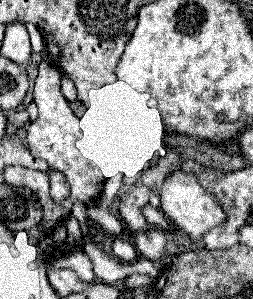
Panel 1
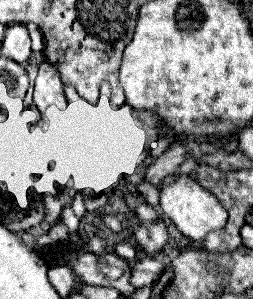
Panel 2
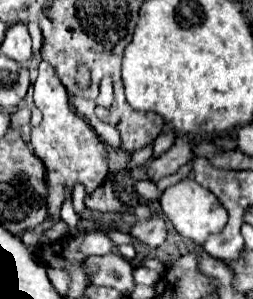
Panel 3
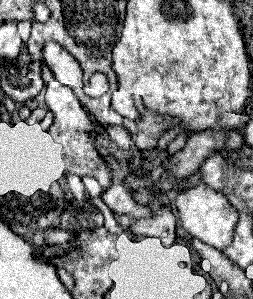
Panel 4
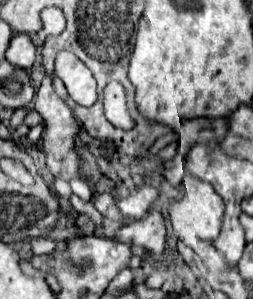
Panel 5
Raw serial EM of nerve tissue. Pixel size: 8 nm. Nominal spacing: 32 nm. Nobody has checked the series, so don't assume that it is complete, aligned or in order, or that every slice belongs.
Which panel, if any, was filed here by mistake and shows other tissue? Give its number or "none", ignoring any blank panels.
none

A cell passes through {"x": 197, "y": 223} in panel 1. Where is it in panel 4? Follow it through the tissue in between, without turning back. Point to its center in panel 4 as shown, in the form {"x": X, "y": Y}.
{"x": 205, "y": 214}

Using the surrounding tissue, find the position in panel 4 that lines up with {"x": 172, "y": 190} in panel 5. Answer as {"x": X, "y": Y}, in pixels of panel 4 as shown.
{"x": 181, "y": 182}

